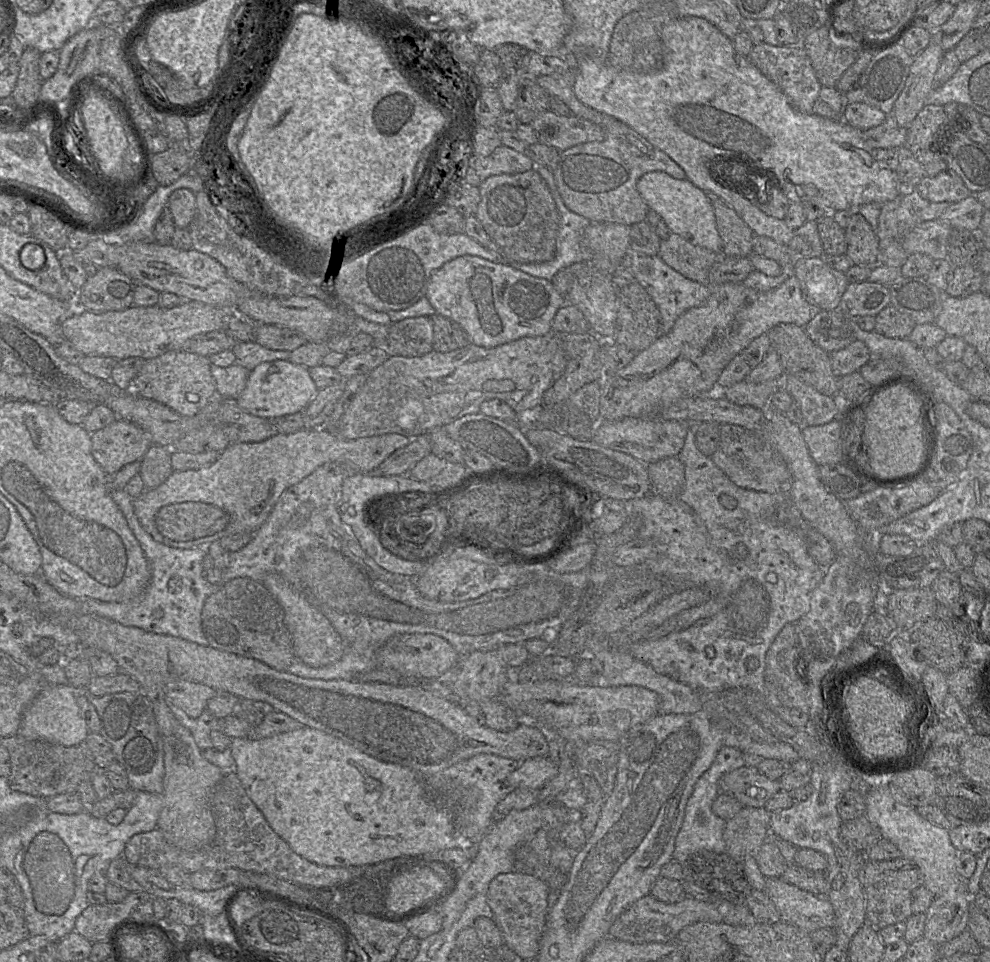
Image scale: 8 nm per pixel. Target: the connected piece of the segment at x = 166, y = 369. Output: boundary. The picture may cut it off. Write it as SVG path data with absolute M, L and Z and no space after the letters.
M170 351L155 358L146 359L132 381L133 394L154 400L183 416L200 412L217 395L216 381L211 373L209 357L186 352Z

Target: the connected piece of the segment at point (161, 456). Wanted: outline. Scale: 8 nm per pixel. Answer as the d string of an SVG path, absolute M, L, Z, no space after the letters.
M152 445L141 459L140 476L145 489L154 489L164 483L173 472L172 449Z

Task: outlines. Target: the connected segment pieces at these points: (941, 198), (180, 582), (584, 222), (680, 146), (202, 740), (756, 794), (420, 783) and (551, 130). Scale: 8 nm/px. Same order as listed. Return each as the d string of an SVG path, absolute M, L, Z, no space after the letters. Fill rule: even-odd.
M948 168L935 176L925 176L916 189L926 200L949 204L962 201L972 195L962 179Z
M126 490L112 491L114 502L124 514L127 523L138 540L151 568L151 580L145 590L137 597L127 602L105 602L92 598L75 598L80 601L80 614L96 614L109 618L125 626L134 626L156 634L170 635L194 642L202 646L209 646L202 631L201 614L205 600L218 591L221 584L211 584L204 576L203 560L207 554L206 547L180 549L166 546L155 541L141 526L133 506L133 498Z
M545 166L534 168L546 181L560 214L556 252L552 260L541 263L519 263L519 269L531 276L551 280L557 272L573 263L591 261L593 254L582 245L582 232L592 221L572 212L565 205L552 170Z
M695 16L678 17L664 26L661 33L661 40L663 46L663 66L657 72L638 73L630 70L622 70L600 61L594 61L590 57L580 57L575 71L574 93L584 105L610 115L625 123L649 141L653 146L666 153L684 170L686 178L695 186L712 197L720 198L733 210L735 210L737 215L751 228L754 235L766 236L775 240L777 243L788 245L793 238L795 231L785 223L784 219L777 219L766 215L740 191L742 188L742 182L745 182L745 184L749 187L753 187L754 184L752 183L751 178L755 175L759 176L756 173L767 173L768 176L773 179L775 184L779 186L791 203L795 202L803 204L813 202L821 204L829 212L839 210L856 211L863 204L871 202L884 204L885 202L897 198L901 194L901 185L896 171L883 166L876 160L875 149L879 148L870 147L865 142L861 130L850 126L843 119L834 120L814 113L802 114L795 110L783 91L773 81L766 77L754 65L748 56L738 54L734 49L732 39L724 35L711 22L704 18ZM727 160L738 161L739 164L745 165L745 168L740 168L740 183L737 183L737 186L724 182L722 166Z
M171 703L168 706L179 723L191 732L201 751L213 748L210 732L218 728L218 719L215 716L205 710L199 717L191 718L179 707Z
M743 766L726 773L719 782L719 788L720 793L729 794L743 806L752 808L764 808L771 797L781 791L779 781L767 778L756 766Z
M302 726L301 728L291 731L291 732L286 732L286 733L281 733L277 734L271 737L267 738L262 738L262 739L251 739L251 738L232 738L231 741L231 754L236 762L235 764L235 772L244 787L247 795L249 798L253 801L253 803L257 806L257 808L261 811L261 813L264 815L265 819L269 823L270 827L284 840L288 843L290 848L299 856L303 857L304 859L315 863L317 865L321 866L329 866L329 867L344 867L344 866L360 866L360 865L374 865L378 864L380 862L384 862L387 860L393 860L393 859L398 859L398 858L404 858L408 856L413 856L413 855L426 855L426 854L433 854L437 853L439 851L449 849L449 848L454 848L458 844L460 844L460 840L457 837L457 833L455 831L455 826L453 822L453 813L448 807L447 803L443 805L443 801L445 800L445 796L435 796L434 794L430 793L427 787L425 786L425 777L420 775L417 771L406 767L402 766L400 764L396 763L391 763L391 762L385 762L381 761L377 758L374 758L353 745L343 741L340 738L334 737L330 734L327 734L321 730L317 730L314 728L310 728L307 726Z
M550 109L540 113L530 125L538 143L555 147L559 151L605 138L601 126L572 114L561 116Z

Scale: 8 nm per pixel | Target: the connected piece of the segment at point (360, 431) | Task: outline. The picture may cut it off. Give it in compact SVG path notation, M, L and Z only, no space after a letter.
M553 329L542 336L527 336L493 347L469 344L450 352L431 352L420 357L393 355L367 375L363 387L356 394L340 419L337 434L345 439L358 439L397 433L409 438L427 434L435 428L480 412L480 405L489 399L500 399L518 414L525 410L536 413L542 405L544 392L562 375L566 358Z

